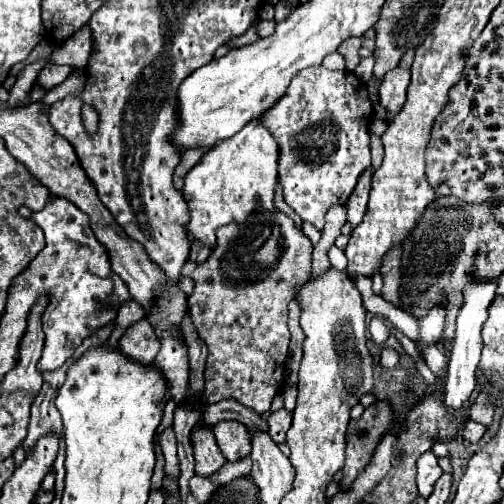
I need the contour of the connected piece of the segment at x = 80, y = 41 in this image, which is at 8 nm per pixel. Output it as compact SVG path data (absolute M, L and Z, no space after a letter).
M88 25L82 27L76 35L66 39L54 53L52 53L52 63L64 63L70 65L74 71L82 71L88 63L92 51L92 41L90 41L90 31Z

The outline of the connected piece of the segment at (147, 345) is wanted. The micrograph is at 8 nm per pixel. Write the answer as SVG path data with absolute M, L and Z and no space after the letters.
M140 319L138 323L130 325L118 345L128 357L140 363L152 363L154 355L160 351L160 339L146 319Z

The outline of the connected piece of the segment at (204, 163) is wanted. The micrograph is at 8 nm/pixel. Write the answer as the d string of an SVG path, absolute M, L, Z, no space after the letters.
M254 119L244 125L230 139L218 141L214 149L210 149L202 161L190 169L184 177L182 195L188 203L190 221L184 225L190 243L198 241L206 247L216 245L216 229L228 223L242 225L248 215L258 209L276 209L274 207L274 187L278 179L276 163L278 161L278 145L266 127Z

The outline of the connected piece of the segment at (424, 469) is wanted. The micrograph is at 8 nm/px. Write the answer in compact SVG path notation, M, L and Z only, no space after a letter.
M424 453L420 455L420 459L416 461L417 476L416 485L418 493L422 497L428 497L432 493L432 487L436 483L436 479L442 475L442 469L438 465L438 459L434 453Z

